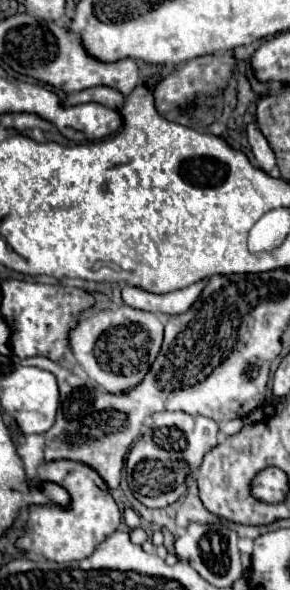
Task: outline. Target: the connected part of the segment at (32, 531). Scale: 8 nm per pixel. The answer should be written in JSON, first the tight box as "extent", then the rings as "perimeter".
{"extent":[18,461,122,561],"perimeter":[[[50,461],[38,467],[32,483],[38,485],[42,481],[54,481],[62,485],[70,497],[72,507],[58,507],[58,505],[34,505],[28,507],[28,525],[24,535],[18,539],[18,547],[28,553],[38,553],[50,561],[78,561],[88,557],[94,551],[94,545],[114,533],[122,521],[122,513],[114,503],[106,483],[102,477],[90,469],[88,465],[76,461]]]}

